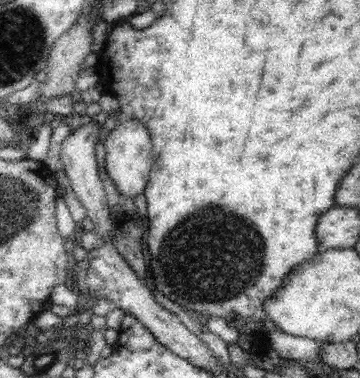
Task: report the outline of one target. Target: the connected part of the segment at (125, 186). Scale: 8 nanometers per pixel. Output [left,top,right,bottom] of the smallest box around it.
[105,118,154,198]

